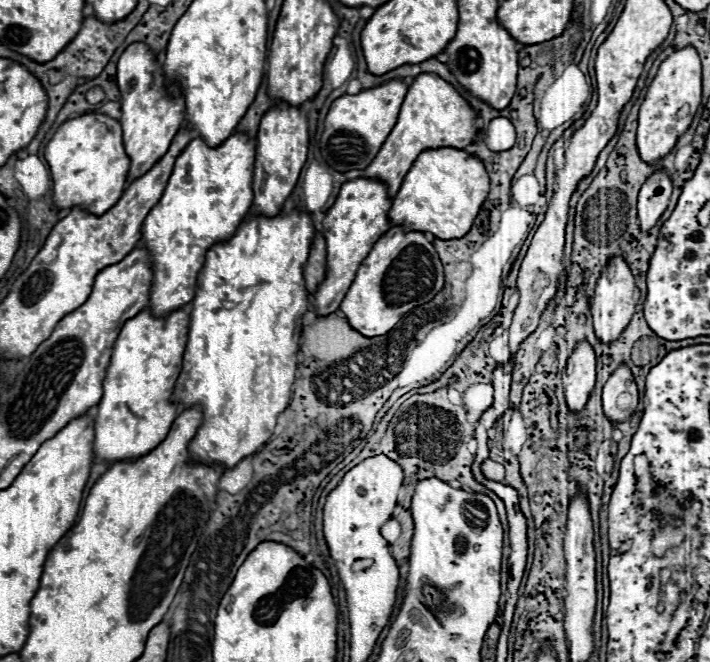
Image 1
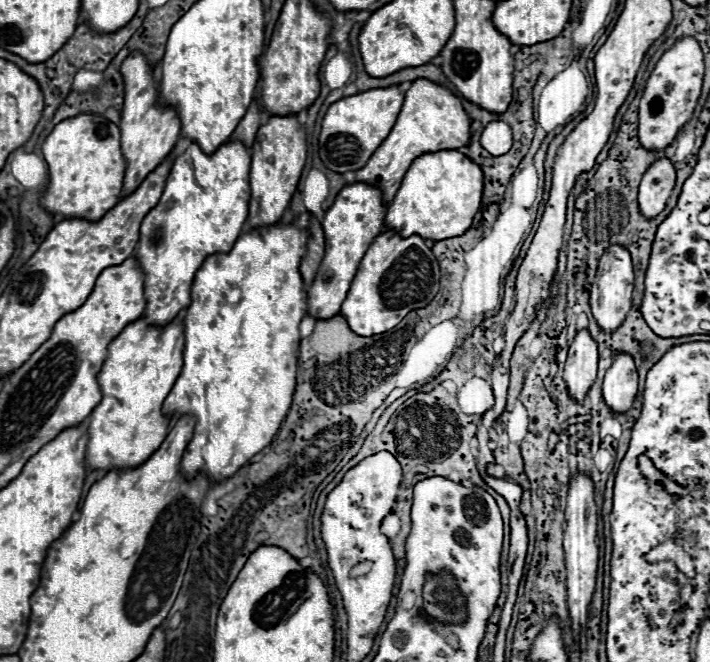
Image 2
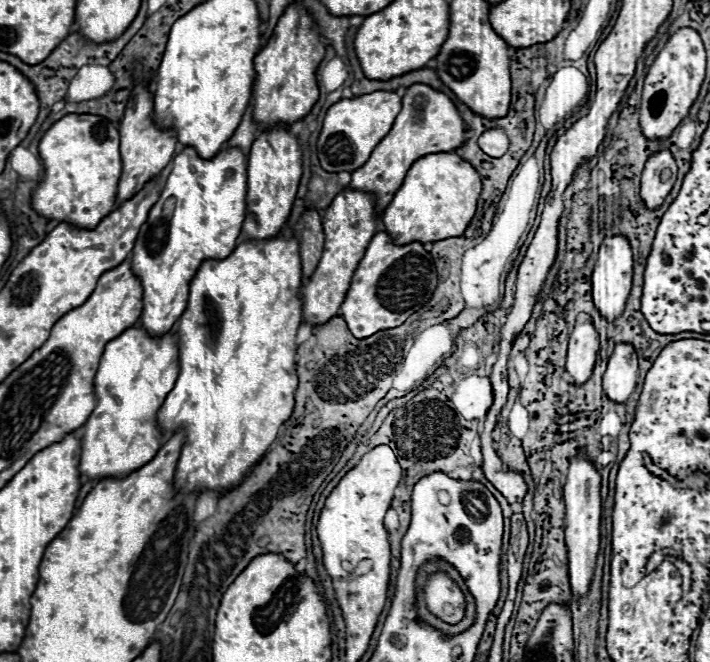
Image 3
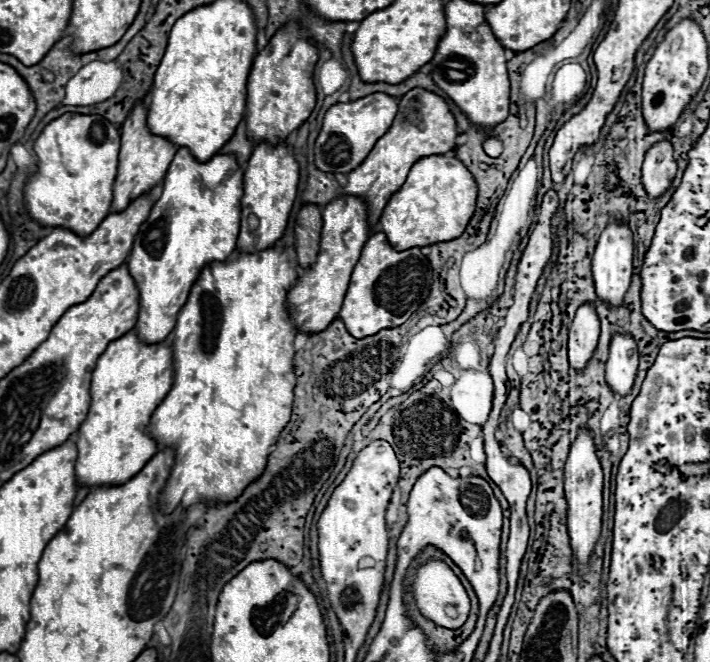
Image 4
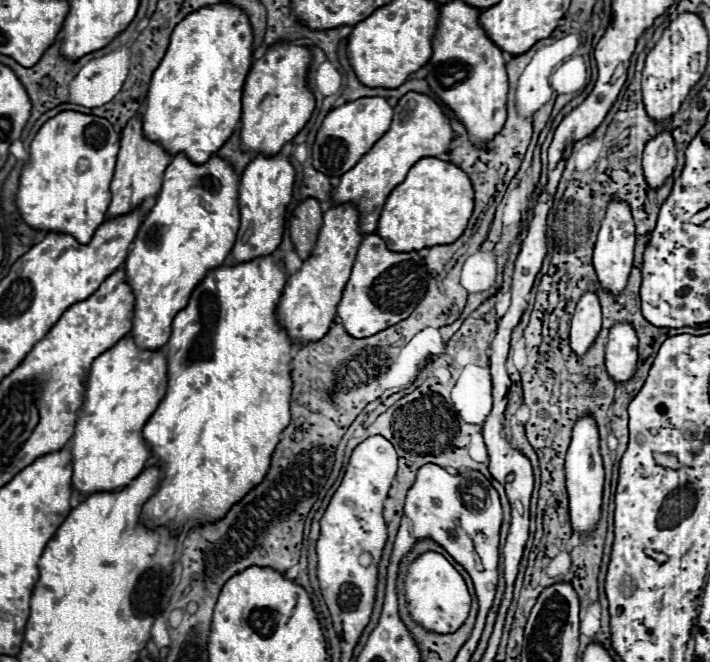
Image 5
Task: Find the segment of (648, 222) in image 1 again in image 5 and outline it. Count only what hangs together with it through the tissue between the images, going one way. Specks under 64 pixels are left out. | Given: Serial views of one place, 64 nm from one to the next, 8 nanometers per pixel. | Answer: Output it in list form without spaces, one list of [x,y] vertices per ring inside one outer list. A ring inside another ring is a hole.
[[[660,132],[654,140],[650,140],[644,148],[644,178],[652,190],[664,186],[666,178],[672,176],[676,168],[676,148],[670,132]]]

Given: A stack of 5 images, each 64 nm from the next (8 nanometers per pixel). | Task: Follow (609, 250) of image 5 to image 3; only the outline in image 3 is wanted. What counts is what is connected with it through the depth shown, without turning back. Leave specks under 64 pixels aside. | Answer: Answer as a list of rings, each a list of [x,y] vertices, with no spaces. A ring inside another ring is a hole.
[[[610,236],[602,242],[602,246],[598,250],[596,268],[592,274],[592,300],[604,320],[614,322],[614,318],[618,318],[622,314],[626,300],[630,296],[630,288],[632,288],[632,250],[630,250],[630,244],[624,236]]]

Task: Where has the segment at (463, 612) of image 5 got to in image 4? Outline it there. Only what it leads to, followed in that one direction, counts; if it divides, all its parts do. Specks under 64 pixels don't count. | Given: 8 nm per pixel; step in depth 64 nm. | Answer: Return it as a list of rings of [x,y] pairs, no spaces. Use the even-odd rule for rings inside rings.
[[[430,560],[428,564],[422,564],[418,566],[418,572],[416,572],[416,580],[412,584],[412,594],[416,598],[416,604],[420,608],[420,612],[434,620],[438,626],[444,626],[444,628],[452,628],[456,630],[458,626],[462,626],[468,618],[468,612],[470,612],[470,598],[464,590],[464,586],[460,584],[460,580],[456,578],[456,574],[440,560]],[[448,606],[454,606],[454,618],[446,614],[446,608]]]

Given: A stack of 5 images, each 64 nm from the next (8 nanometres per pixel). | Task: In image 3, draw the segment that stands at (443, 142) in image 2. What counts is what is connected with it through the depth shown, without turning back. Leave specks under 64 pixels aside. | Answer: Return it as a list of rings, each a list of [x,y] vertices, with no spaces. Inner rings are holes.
[[[414,84],[406,90],[402,98],[402,110],[396,116],[396,122],[388,136],[382,138],[382,142],[374,148],[372,156],[366,160],[364,166],[352,172],[352,182],[348,188],[352,190],[364,190],[376,194],[376,210],[382,212],[394,198],[396,190],[402,186],[402,180],[408,172],[408,168],[426,154],[438,154],[438,152],[452,152],[464,144],[466,126],[464,120],[456,108],[456,104],[442,92],[426,86],[426,84]]]

